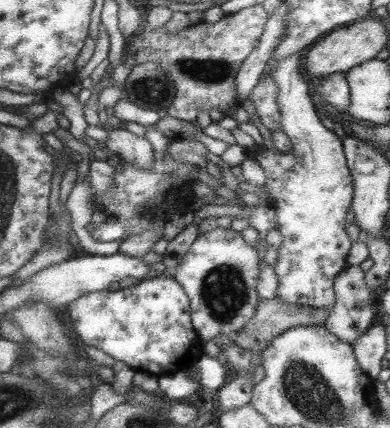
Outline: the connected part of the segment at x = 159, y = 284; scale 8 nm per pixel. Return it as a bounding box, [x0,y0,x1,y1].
[66,273,202,376]

